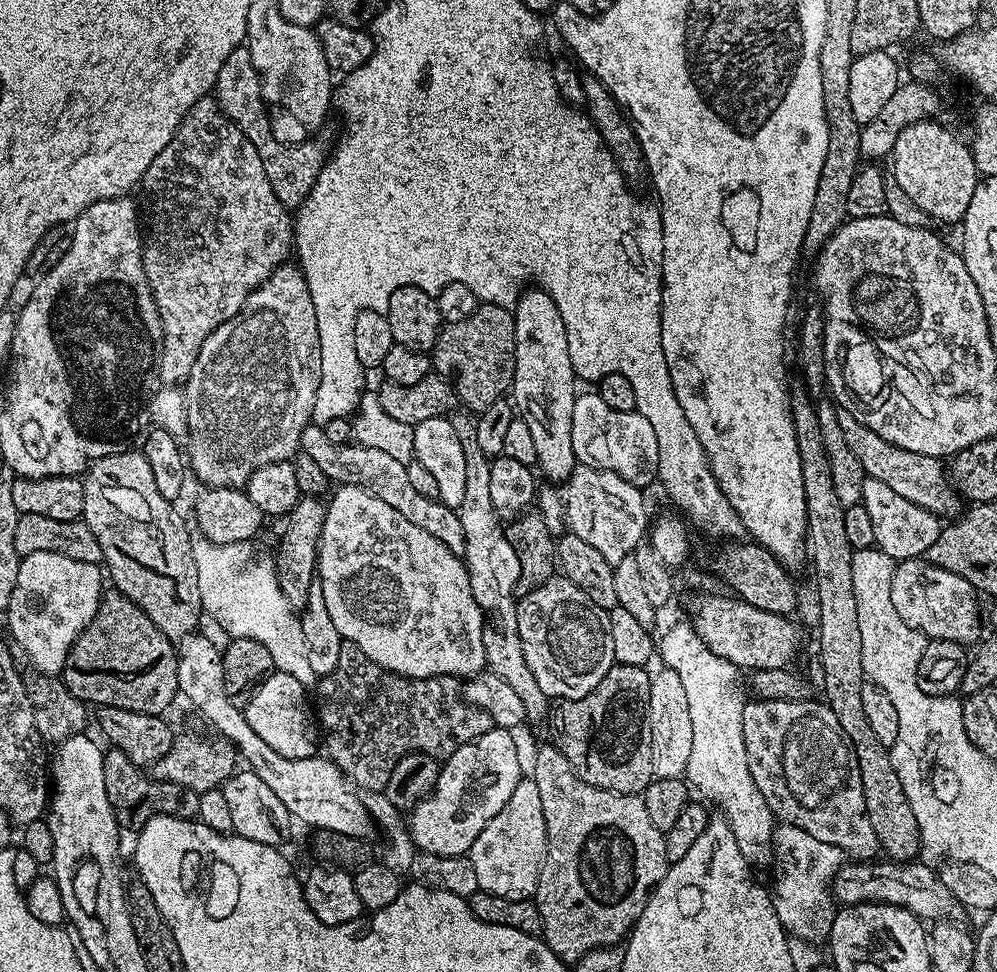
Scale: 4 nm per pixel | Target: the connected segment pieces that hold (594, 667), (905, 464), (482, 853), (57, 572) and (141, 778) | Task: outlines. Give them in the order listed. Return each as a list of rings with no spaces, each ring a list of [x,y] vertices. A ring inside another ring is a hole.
[[[563,574],[552,575],[542,586],[519,597],[516,617],[526,666],[530,666],[534,682],[542,686],[542,694],[553,701],[577,700],[590,694],[616,663],[608,612],[590,602]]]
[[[843,410],[838,411],[838,426],[842,426],[842,438],[846,438],[846,446],[854,450],[854,458],[858,458],[867,479],[886,482],[886,486],[902,494],[902,498],[941,518],[955,517],[961,511],[961,497],[953,488],[945,461],[941,457],[914,454],[914,450],[902,450],[902,446],[886,442],[886,438],[874,434],[874,430],[858,422],[854,414]]]
[[[522,778],[518,786],[514,786],[510,802],[506,802],[506,806],[486,822],[486,830],[474,838],[470,859],[474,874],[478,874],[480,891],[511,900],[535,897],[547,845],[546,818],[538,786],[531,778]]]
[[[43,552],[21,559],[18,582],[14,586],[14,594],[10,594],[6,613],[7,631],[15,647],[20,647],[28,655],[37,673],[45,676],[63,673],[64,663],[78,634],[90,626],[98,610],[100,597],[106,588],[103,579],[101,565],[74,562],[74,558],[66,558],[62,554]]]
[[[109,747],[104,753],[106,794],[121,829],[139,830],[150,818],[173,816],[179,820],[196,820],[200,793],[174,782],[158,780],[141,765],[130,762],[121,748]]]

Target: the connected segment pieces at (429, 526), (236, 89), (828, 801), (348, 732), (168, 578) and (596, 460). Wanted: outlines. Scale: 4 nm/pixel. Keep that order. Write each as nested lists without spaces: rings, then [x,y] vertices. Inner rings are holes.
[[[313,423],[309,424],[302,434],[299,451],[312,457],[319,469],[328,476],[329,481],[337,485],[353,484],[374,494],[374,498],[382,498],[382,502],[386,502],[386,506],[394,506],[394,510],[398,510],[398,514],[402,514],[406,522],[422,526],[426,534],[438,538],[438,542],[442,542],[442,546],[446,546],[451,552],[463,553],[466,534],[462,530],[459,511],[447,508],[439,498],[420,493],[410,482],[407,463],[398,461],[384,450],[376,450],[357,442],[350,444],[330,442],[323,427]]]
[[[247,47],[235,48],[230,58],[222,62],[222,70],[218,70],[216,79],[214,99],[226,118],[233,120],[238,130],[242,130],[242,134],[254,142],[254,150],[258,150],[258,158],[262,158],[262,166],[266,166],[266,178],[270,178],[270,186],[274,186],[274,194],[278,194],[278,202],[282,202],[289,210],[299,209],[324,168],[326,148],[324,152],[316,138],[305,140],[302,144],[283,144],[274,138],[268,106],[262,98],[260,75],[254,70],[254,62]]]
[[[816,698],[802,701],[749,699],[742,710],[742,738],[746,742],[746,762],[750,766],[747,778],[754,780],[754,786],[761,791],[777,821],[793,824],[818,842],[840,848],[853,861],[872,862],[877,859],[880,844],[866,814],[854,746],[827,703]]]
[[[350,647],[348,650],[342,653],[340,656],[340,661],[338,666],[334,669],[330,675],[323,677],[315,685],[314,688],[314,704],[315,707],[319,707],[324,704],[324,716],[318,720],[319,727],[322,729],[323,735],[324,732],[328,737],[323,737],[322,744],[329,748],[330,759],[341,769],[345,777],[357,789],[367,792],[383,792],[386,782],[390,782],[390,770],[394,770],[394,766],[398,763],[399,760],[404,757],[407,752],[425,752],[431,756],[437,758],[447,758],[450,754],[454,754],[454,750],[458,750],[458,746],[466,746],[466,742],[471,740],[477,740],[482,734],[486,734],[494,726],[492,722],[492,716],[486,714],[486,710],[482,710],[478,706],[473,704],[467,704],[464,701],[464,694],[462,691],[462,684],[459,679],[455,676],[431,676],[430,678],[410,678],[409,676],[403,676],[401,680],[396,680],[397,672],[388,672],[382,666],[377,668],[372,668],[375,662],[370,658],[366,658],[366,654],[357,652],[355,647]]]
[[[129,450],[96,460],[82,479],[86,494],[82,519],[102,546],[106,572],[116,583],[115,591],[133,600],[173,642],[195,633],[201,627],[202,609],[192,553],[194,536],[188,533],[177,505],[158,494],[143,451]]]
[[[595,391],[577,395],[574,402],[574,414],[572,415],[572,445],[577,461],[586,468],[601,468],[607,472],[618,474],[626,478],[641,490],[647,489],[647,484],[655,485],[658,474],[658,438],[654,438],[654,429],[641,412],[627,412],[626,410],[613,410],[606,406],[602,398]]]

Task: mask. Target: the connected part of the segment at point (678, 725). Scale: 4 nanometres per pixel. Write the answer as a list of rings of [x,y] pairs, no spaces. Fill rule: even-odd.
[[[661,667],[660,672],[653,671],[651,673],[652,681],[650,682],[650,702],[648,703],[648,729],[650,730],[650,750],[652,751],[652,775],[655,779],[674,778],[675,776],[683,777],[687,770],[687,762],[690,759],[690,749],[694,746],[694,729],[690,722],[690,706],[686,706],[686,690],[682,687],[682,678],[678,678],[678,674],[674,674],[674,670]]]

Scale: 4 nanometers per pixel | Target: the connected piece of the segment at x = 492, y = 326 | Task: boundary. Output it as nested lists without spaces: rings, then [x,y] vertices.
[[[481,303],[469,317],[441,327],[430,353],[432,366],[435,375],[451,384],[457,401],[469,413],[485,412],[511,389],[516,365],[515,325],[516,317],[509,309]]]

